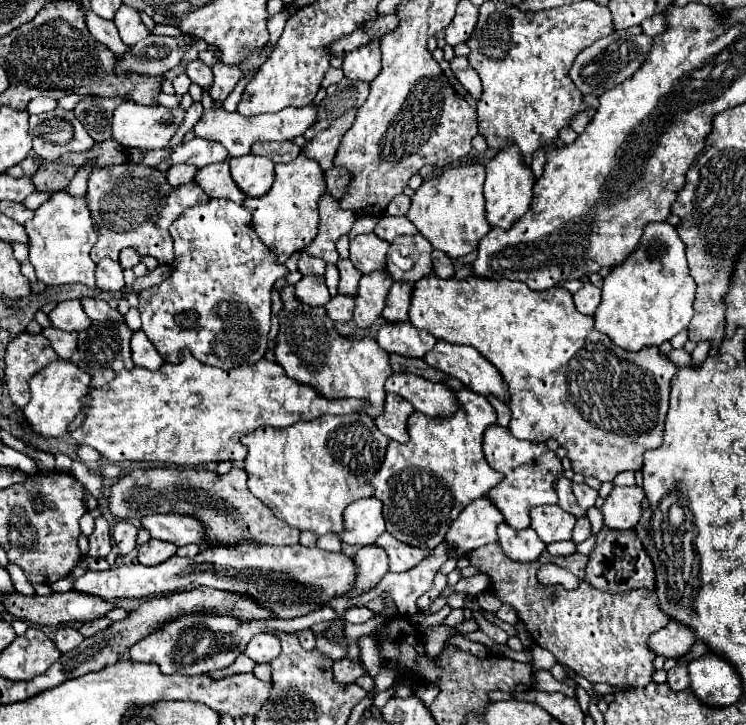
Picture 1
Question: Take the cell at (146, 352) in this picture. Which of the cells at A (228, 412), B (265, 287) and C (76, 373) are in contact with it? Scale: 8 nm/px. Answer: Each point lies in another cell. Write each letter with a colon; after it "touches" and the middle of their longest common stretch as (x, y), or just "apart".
A: touches (147, 368)
B: touches (153, 345)
C: apart

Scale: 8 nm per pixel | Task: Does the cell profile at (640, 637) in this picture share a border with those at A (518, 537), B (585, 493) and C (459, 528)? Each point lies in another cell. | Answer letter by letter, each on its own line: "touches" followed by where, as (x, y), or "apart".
A: touches (514, 560)
B: apart
C: touches (481, 546)

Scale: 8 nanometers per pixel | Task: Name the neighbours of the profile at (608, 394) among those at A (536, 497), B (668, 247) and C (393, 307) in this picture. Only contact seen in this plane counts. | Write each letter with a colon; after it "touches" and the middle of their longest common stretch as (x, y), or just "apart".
A: touches (524, 439)
B: touches (617, 345)
C: touches (409, 303)

